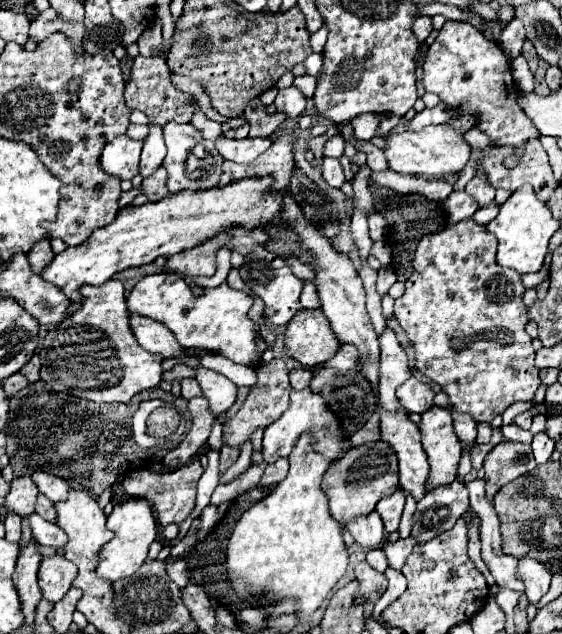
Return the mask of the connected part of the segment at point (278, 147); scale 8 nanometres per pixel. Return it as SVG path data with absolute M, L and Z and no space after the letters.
M293 136L277 138L267 152L263 152L257 160L249 164L227 162L227 172L233 180L245 178L273 178L271 190L279 192L289 186L289 178L293 172Z

